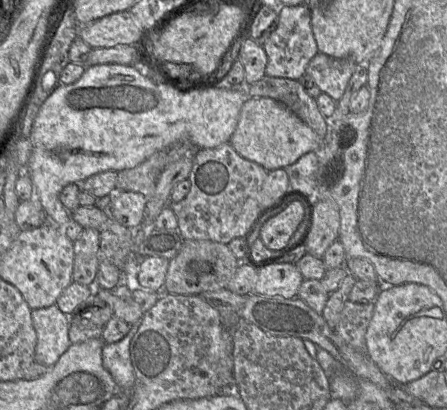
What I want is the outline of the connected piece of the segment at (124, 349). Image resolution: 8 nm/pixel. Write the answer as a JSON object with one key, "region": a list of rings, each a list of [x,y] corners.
{"region":[[[142,319],[131,325],[128,334],[118,342],[105,344],[102,349],[104,368],[114,381],[127,393],[135,384],[135,373],[130,357],[130,343],[141,325]]]}

